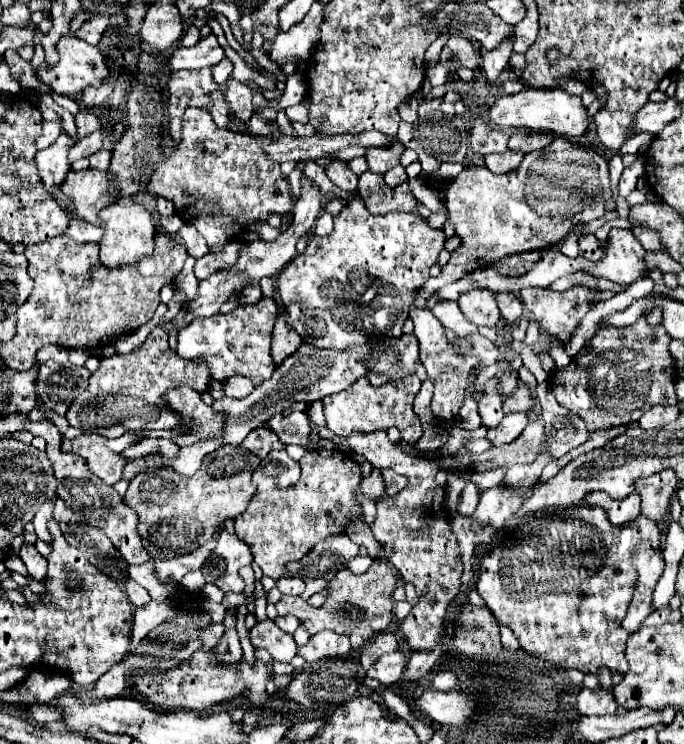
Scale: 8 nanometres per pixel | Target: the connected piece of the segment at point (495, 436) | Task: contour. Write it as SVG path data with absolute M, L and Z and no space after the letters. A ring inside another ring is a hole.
M516 412L516 414L506 414L504 420L488 430L488 442L492 446L504 446L512 440L516 440L520 436L520 432L524 430L524 426L528 424L528 416L524 412Z

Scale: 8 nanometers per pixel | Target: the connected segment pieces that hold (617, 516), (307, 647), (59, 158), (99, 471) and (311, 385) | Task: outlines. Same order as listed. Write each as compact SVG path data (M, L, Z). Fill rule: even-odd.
M590 492L588 498L584 500L584 504L604 508L608 512L612 524L616 524L616 526L624 526L624 524L632 522L634 518L638 518L638 514L640 514L640 500L636 494L630 494L622 500L614 500L610 496L606 496L604 492Z
M322 630L310 636L308 644L298 646L298 656L302 656L308 663L316 662L326 656L348 656L350 654L350 640L346 636L334 634L330 630Z
M43 104L39 105L39 110L45 120L56 121L60 124L60 136L46 150L38 150L36 160L38 160L38 170L40 170L40 176L42 176L42 182L46 184L46 190L60 204L60 208L66 210L70 206L70 200L66 200L66 196L58 196L58 192L54 192L54 188L58 188L58 184L62 184L62 180L66 178L66 172L70 170L68 152L74 146L74 140L66 132L64 120L60 115Z
M82 434L72 440L64 438L62 448L70 454L78 454L88 462L88 468L106 484L114 484L122 478L124 466L130 462L118 452L106 448L106 438L100 434Z
M404 334L396 342L382 344L382 340L370 340L366 344L356 344L350 350L330 352L318 350L308 342L302 342L300 348L290 354L272 374L266 384L256 386L254 392L242 400L236 398L222 398L212 404L216 412L224 414L226 424L226 438L224 444L240 444L246 434L258 428L264 420L268 420L276 412L284 412L294 402L314 402L334 392L340 392L354 384L358 378L368 378L372 386L382 386L392 380L402 380L408 374L416 374L418 366L418 340L414 334Z

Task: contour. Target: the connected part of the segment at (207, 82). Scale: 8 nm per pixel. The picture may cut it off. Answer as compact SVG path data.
M210 66L170 74L166 84L168 116L180 118L186 106L206 108L220 128L230 128L232 112L224 98L224 92L220 90L220 84L216 84L212 76Z

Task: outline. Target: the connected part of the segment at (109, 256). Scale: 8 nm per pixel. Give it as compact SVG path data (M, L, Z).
M116 202L98 212L98 218L104 222L104 236L100 240L100 262L106 268L118 268L122 264L136 264L142 256L154 252L154 220L136 202Z

